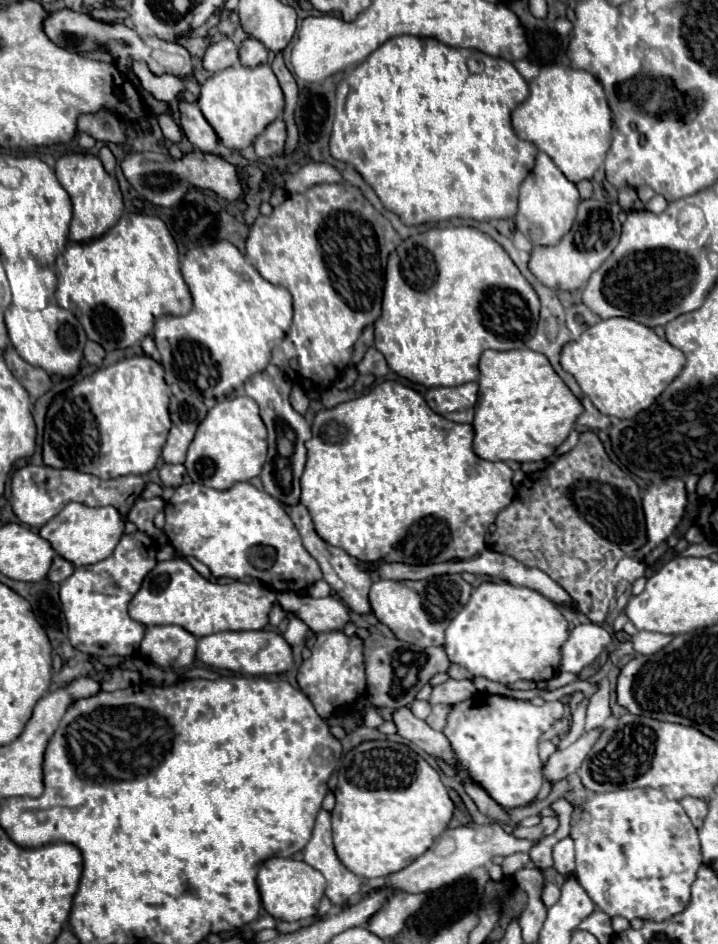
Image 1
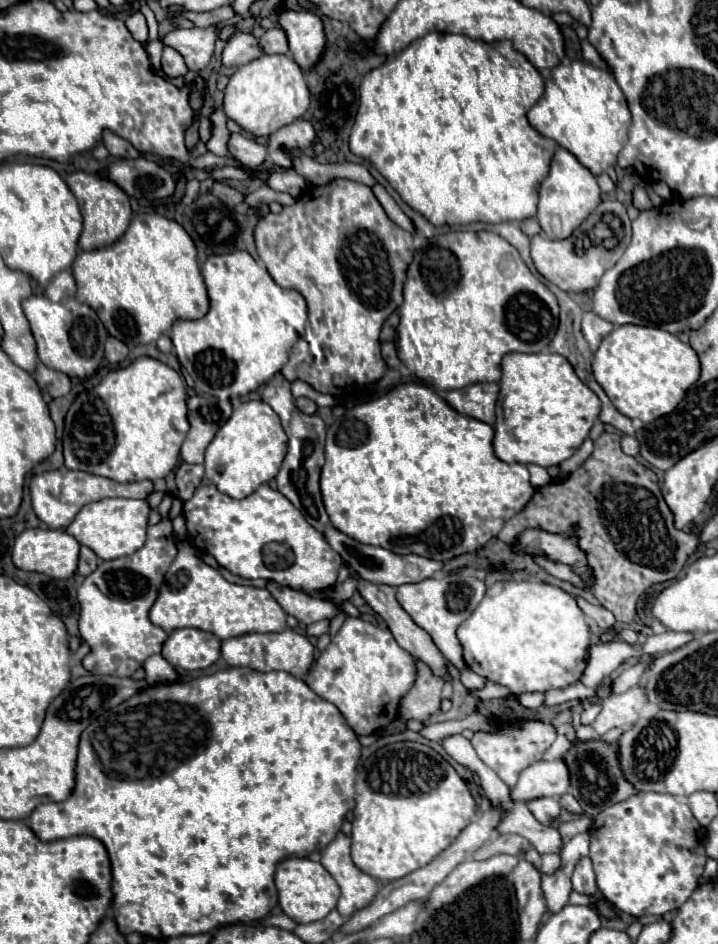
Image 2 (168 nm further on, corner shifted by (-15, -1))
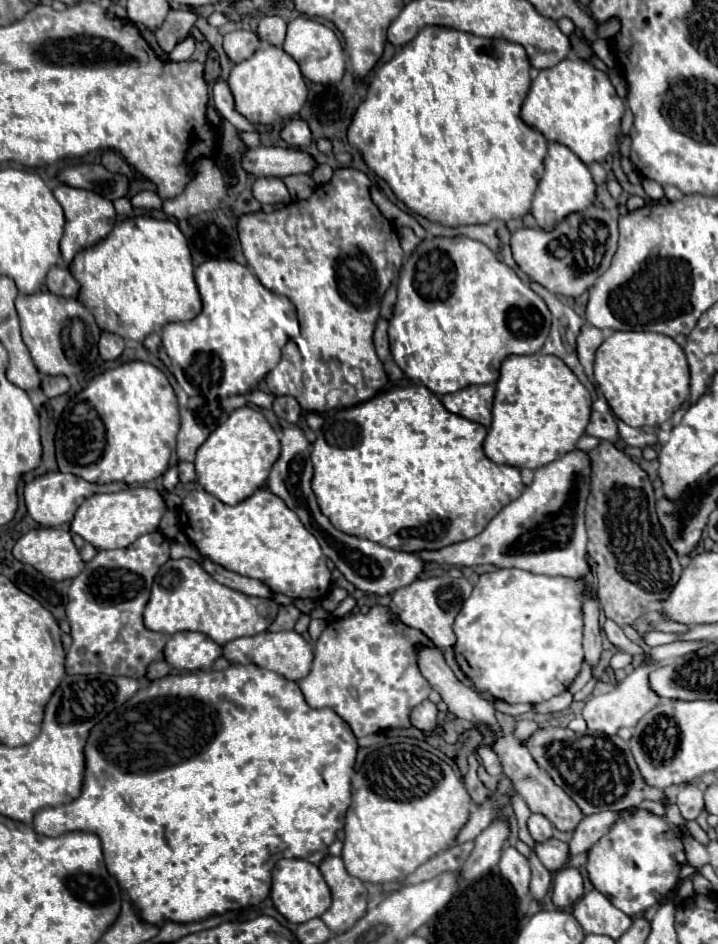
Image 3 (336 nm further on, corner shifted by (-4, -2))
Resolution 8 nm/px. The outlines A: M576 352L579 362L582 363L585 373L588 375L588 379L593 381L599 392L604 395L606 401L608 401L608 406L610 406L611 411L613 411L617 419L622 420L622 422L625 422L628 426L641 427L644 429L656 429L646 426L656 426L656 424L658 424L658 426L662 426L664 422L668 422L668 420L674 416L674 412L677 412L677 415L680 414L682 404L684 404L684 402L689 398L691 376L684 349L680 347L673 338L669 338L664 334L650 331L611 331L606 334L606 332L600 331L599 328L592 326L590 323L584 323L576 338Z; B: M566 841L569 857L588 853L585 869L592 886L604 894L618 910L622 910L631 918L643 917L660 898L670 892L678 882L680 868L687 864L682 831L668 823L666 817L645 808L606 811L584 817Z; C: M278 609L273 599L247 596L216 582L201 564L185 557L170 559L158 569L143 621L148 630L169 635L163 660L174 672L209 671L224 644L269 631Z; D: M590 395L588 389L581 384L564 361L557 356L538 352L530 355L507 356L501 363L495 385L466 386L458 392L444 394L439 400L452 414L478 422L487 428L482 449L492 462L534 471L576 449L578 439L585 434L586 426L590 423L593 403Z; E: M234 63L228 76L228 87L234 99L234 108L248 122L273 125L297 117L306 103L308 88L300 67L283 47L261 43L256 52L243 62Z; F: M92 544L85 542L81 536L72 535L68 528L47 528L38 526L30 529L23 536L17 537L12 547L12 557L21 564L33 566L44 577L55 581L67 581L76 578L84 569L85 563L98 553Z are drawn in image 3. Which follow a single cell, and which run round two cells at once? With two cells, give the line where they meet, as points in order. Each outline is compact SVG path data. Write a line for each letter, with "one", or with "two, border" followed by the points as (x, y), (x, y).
A: two, border (606, 334), (594, 352), (592, 363), (594, 381)
B: two, border (619, 811), (617, 818), (607, 832), (587, 851)
C: two, border (169, 635), (183, 630), (200, 631), (209, 636), (220, 647)
D: two, border (495, 385), (490, 409), (490, 423), (487, 429)
E: one
F: two, border (73, 535), (71, 540), (80, 557), (85, 562)

